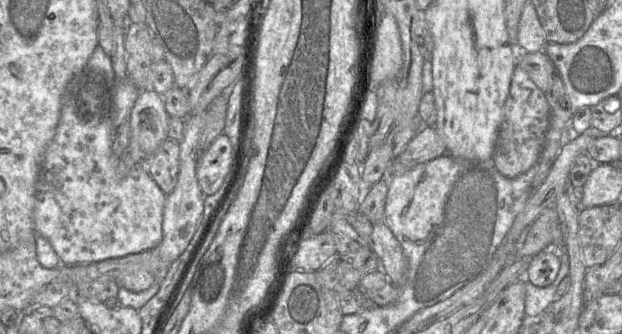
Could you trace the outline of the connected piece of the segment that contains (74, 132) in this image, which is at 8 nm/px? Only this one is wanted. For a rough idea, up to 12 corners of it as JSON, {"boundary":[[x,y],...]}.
{"boundary":[[117,82],[61,98],[33,222],[64,265],[156,250],[166,194],[115,156]]}

